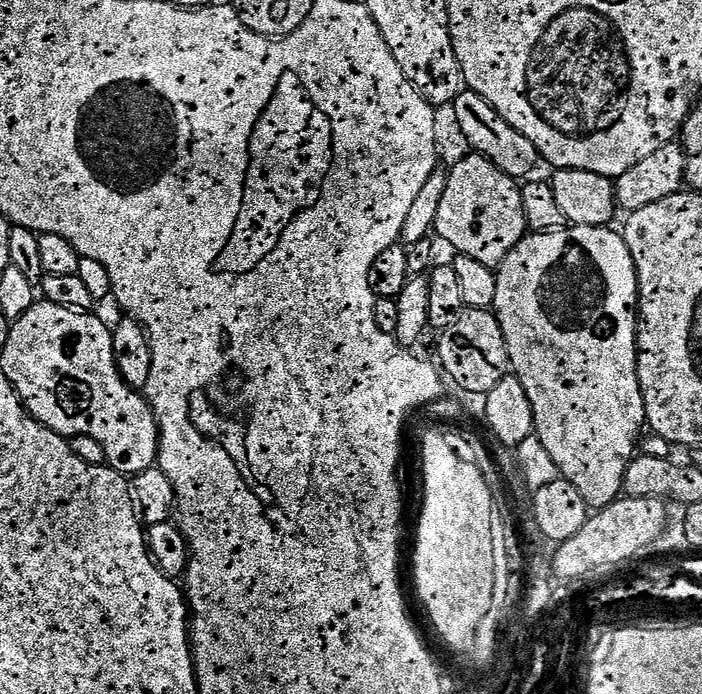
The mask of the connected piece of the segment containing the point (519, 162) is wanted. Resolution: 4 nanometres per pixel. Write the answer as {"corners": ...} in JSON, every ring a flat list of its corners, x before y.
{"corners":[[465,90,451,105,450,111,456,115,456,124,475,155,485,156,487,160,494,162,494,166,498,166,498,170,517,182,535,173,532,171,535,170,536,163,541,163,542,157,534,142,530,142,526,134,518,134,518,130,514,130,514,126,510,126,510,122,506,122,506,118,502,118,502,114,494,110,494,106,490,106,490,102,483,100,474,91]]}

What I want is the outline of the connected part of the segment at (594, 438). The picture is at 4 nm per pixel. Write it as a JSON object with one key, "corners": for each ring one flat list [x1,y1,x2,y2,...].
{"corners":[[570,226,558,234,525,235,524,239,510,250,510,254,496,272,498,294,494,294,492,308,496,313,496,321,502,326,502,334,508,347,508,363,511,375,517,376,526,390,526,398,530,398,530,406,534,410,534,435,546,446,546,454,554,458,557,473,563,479,578,486,578,494,586,498,589,509,599,510,614,503,621,495,624,486,624,475,628,464,638,452,638,441,646,428,644,419,644,399,638,382,638,366,636,365,636,329,638,327,638,305,640,291,634,258,630,258,630,250,626,246,623,235,619,231,611,232,611,227,595,228,594,226]]}

